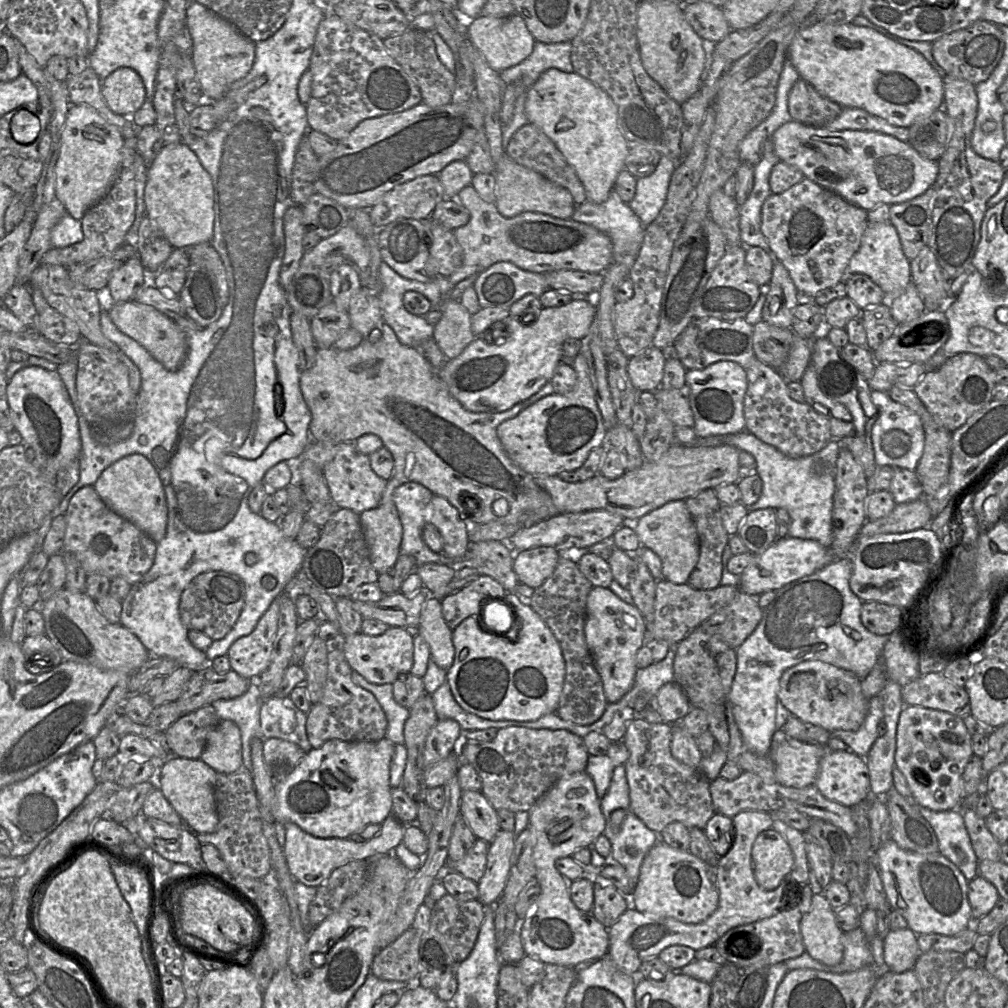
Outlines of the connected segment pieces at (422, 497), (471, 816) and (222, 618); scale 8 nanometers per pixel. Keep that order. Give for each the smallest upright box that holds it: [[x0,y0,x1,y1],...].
[[393,482,467,566],[460,790,499,843],[179,571,245,641]]

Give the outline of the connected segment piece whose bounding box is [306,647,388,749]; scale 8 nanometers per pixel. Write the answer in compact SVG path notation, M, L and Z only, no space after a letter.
M330 647L328 669L323 694L307 713L306 733L313 748L320 748L328 740L344 742L375 742L383 739L388 726L387 717L370 692L355 684L352 669L340 647Z

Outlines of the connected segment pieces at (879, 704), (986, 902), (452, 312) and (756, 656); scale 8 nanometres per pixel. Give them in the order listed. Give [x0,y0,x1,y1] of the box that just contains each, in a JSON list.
[[831,696,884,758],[967,875,1000,922],[433,297,474,360],[730,557,889,755]]

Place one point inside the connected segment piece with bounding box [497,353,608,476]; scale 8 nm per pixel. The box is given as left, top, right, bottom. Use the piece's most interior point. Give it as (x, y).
(557, 433)

